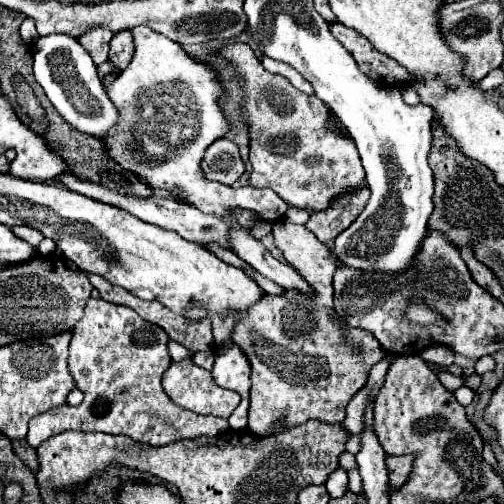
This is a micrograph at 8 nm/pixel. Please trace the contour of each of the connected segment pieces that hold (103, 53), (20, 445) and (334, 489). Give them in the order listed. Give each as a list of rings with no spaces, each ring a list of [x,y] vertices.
[[[90,29],[88,33],[80,35],[80,45],[92,55],[94,63],[100,65],[108,59],[108,43],[112,39],[112,31],[110,29]]]
[[[16,439],[12,441],[12,447],[14,447],[14,453],[30,467],[32,473],[38,471],[38,457],[36,457],[36,449],[28,445],[26,439]]]
[[[336,469],[326,481],[326,489],[328,489],[332,499],[342,497],[348,491],[348,475],[346,475],[346,471],[344,469]]]

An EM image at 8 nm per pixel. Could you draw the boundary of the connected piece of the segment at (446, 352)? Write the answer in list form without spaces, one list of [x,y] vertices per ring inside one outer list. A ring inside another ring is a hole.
[[[430,345],[428,349],[424,349],[420,353],[420,357],[424,361],[432,361],[432,363],[438,363],[442,367],[454,363],[454,351],[450,347],[446,347],[446,345]]]

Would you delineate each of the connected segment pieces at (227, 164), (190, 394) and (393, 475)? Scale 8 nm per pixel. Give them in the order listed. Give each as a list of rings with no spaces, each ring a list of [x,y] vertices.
[[[218,139],[208,147],[202,169],[206,173],[206,179],[232,185],[244,175],[246,165],[240,159],[236,143],[232,143],[230,139]]]
[[[184,359],[180,363],[172,361],[170,367],[164,373],[162,387],[164,387],[164,391],[168,393],[168,397],[176,405],[180,405],[180,407],[184,407],[188,411],[194,411],[198,415],[216,415],[216,417],[228,419],[232,415],[232,411],[236,409],[236,405],[240,403],[240,395],[238,393],[218,387],[214,377],[212,377],[212,373],[202,369],[202,367],[198,367],[198,365],[194,365],[192,359]]]
[[[400,455],[400,457],[386,457],[386,467],[390,469],[390,485],[402,487],[408,481],[408,475],[412,471],[412,455]]]

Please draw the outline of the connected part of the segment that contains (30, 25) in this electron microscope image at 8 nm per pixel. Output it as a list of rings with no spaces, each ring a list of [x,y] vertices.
[[[28,17],[24,23],[22,23],[22,29],[20,29],[20,35],[24,37],[24,41],[32,43],[38,39],[38,33],[36,33],[36,27],[34,27],[34,21]]]

